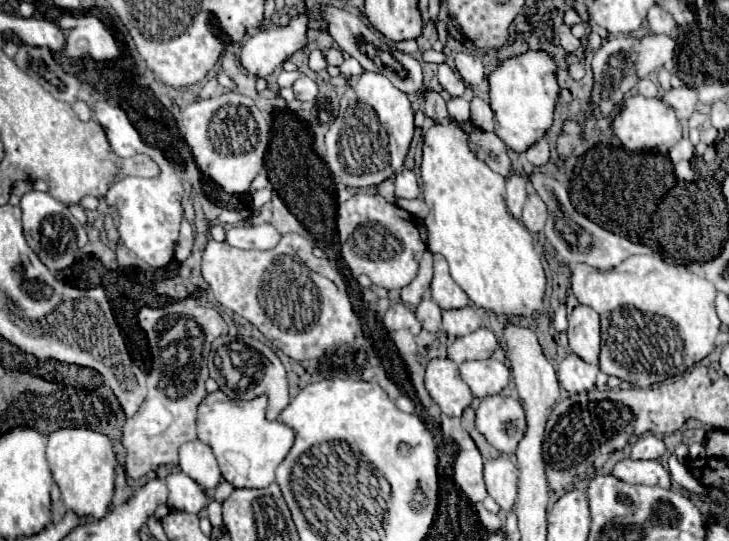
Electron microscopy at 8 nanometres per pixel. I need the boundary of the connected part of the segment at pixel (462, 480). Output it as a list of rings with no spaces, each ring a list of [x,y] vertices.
[[[469,434],[461,436],[461,440],[457,442],[459,442],[459,454],[453,466],[455,482],[473,504],[483,502],[487,496],[485,482],[483,482],[483,458]]]

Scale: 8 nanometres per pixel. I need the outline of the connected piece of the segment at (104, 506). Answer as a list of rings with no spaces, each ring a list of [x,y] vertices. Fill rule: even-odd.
[[[61,428],[49,434],[47,442],[47,462],[53,472],[53,480],[61,490],[63,504],[69,512],[79,518],[101,520],[111,510],[111,500],[115,494],[115,468],[117,460],[113,454],[113,444],[105,434],[87,428]]]

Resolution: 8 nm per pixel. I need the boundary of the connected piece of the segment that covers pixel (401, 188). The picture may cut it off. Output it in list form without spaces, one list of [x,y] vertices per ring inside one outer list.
[[[401,170],[395,178],[395,196],[399,198],[419,198],[419,184],[413,170]]]

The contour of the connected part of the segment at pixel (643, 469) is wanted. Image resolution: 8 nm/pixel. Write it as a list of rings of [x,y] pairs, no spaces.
[[[623,458],[619,460],[611,474],[627,484],[657,484],[661,488],[669,488],[669,472],[659,464],[659,460],[631,460]]]

